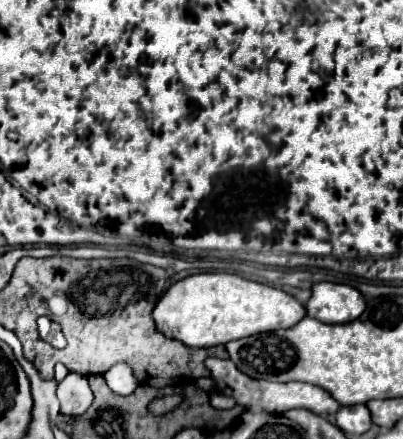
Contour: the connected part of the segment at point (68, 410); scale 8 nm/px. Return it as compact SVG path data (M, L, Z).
M68 373L66 379L58 385L58 399L60 411L64 415L82 415L92 403L92 391L88 387L86 377L78 373Z

